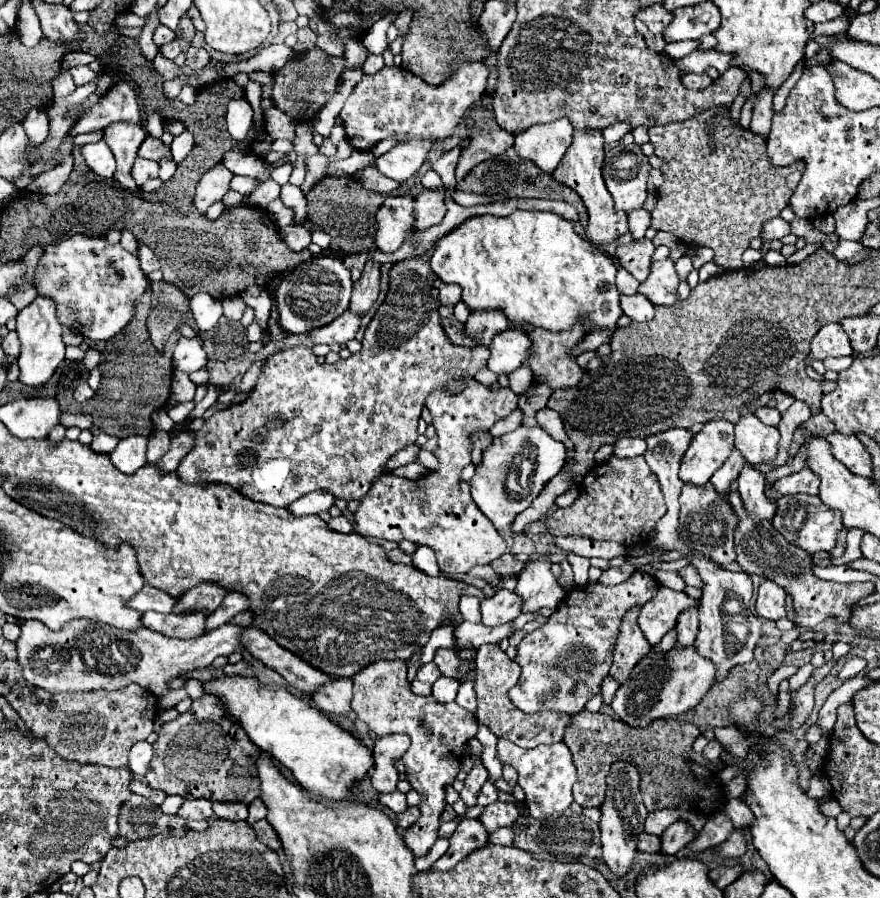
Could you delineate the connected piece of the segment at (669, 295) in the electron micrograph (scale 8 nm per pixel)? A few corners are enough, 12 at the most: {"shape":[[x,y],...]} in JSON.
{"shape":[[670,258],[652,262],[638,292],[674,306],[678,274]]}

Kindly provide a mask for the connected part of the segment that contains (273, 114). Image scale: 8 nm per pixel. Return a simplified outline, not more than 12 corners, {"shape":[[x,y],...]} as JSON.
{"shape":[[270,108],[266,132],[278,140],[294,140],[296,122]]}

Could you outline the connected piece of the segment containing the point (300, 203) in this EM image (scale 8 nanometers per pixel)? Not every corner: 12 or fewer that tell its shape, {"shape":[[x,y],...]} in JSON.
{"shape":[[284,184],[280,200],[306,218],[306,198],[298,186]]}

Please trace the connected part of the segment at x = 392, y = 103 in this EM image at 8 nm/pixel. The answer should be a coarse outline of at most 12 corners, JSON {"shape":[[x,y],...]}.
{"shape":[[460,62],[440,86],[404,68],[362,76],[340,110],[356,150],[444,140],[486,92]]}

